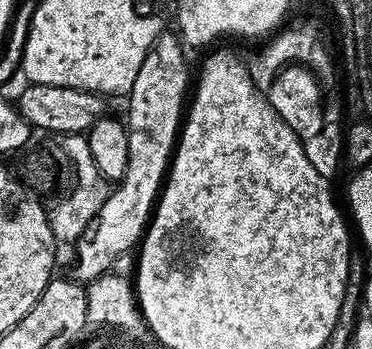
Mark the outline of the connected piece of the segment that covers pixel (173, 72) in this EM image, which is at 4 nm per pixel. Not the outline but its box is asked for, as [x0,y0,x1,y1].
[74,33,190,285]

